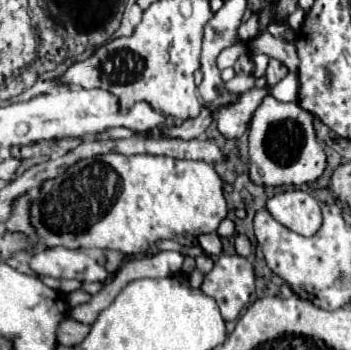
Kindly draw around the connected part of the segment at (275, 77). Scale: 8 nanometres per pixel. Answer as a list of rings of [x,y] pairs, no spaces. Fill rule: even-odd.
[[[269,60],[269,68],[267,68],[267,86],[275,86],[283,76],[287,74],[287,66],[283,66],[277,60]]]

